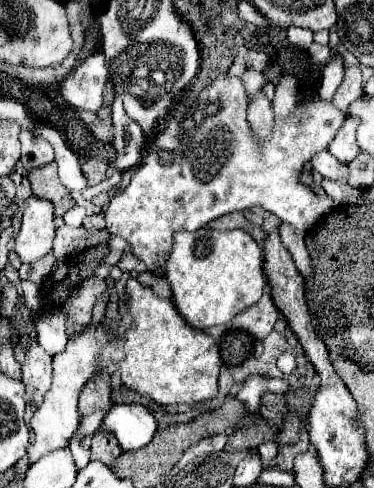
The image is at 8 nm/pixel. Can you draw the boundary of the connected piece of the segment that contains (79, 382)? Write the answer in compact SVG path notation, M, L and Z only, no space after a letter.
M130 278L126 288L128 306L120 312L120 326L114 340L110 340L104 324L96 328L86 326L82 334L76 334L68 342L64 352L54 356L52 386L30 420L36 440L26 450L28 464L68 446L80 420L76 406L78 394L98 370L112 374L118 368L124 386L152 398L156 404L198 404L218 394L218 370L223 365L218 344L206 332L190 328L172 300L158 298L136 278Z

